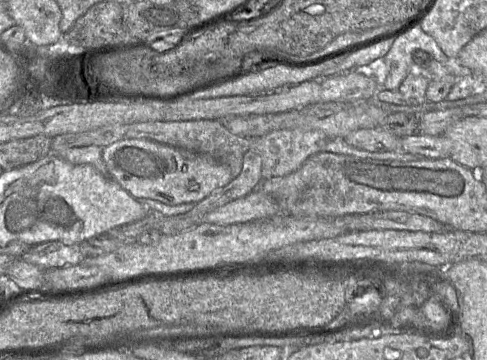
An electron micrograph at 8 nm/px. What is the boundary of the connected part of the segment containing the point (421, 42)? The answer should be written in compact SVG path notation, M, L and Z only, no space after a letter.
M420 25L412 28L410 31L395 39L394 41L395 42L393 43L392 47L390 48L388 54L384 57L384 59L376 61L376 64L372 67L366 67L372 68L372 77L377 80L379 87L385 87L389 90L398 91L402 82L413 72L413 54L417 50L425 51L432 58L436 59L446 67L450 60L450 58L443 52L437 41L432 36L423 31Z

